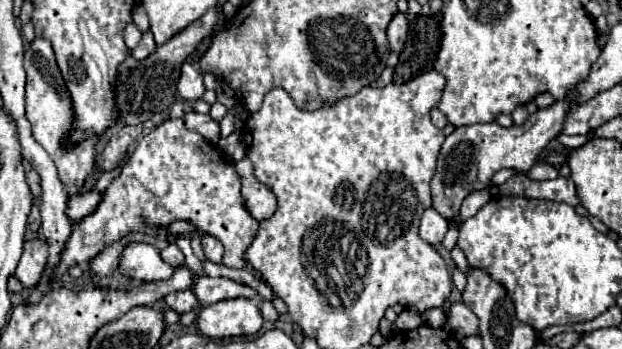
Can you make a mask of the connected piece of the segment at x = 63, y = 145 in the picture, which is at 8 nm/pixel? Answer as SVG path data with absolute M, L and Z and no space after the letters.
M36 37L30 43L24 55L24 67L26 67L26 117L32 125L32 135L54 159L60 181L68 187L82 187L84 181L96 169L100 137L92 135L78 145L68 145L68 133L72 131L72 99L68 97L68 87L64 85L64 77L60 77L54 51L48 41Z

